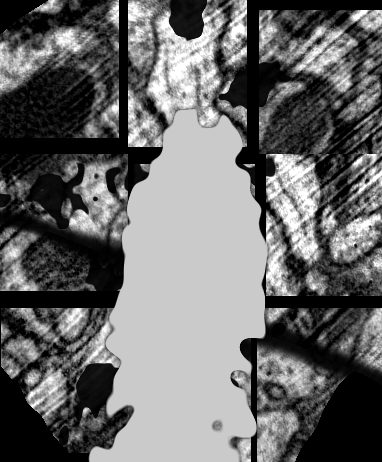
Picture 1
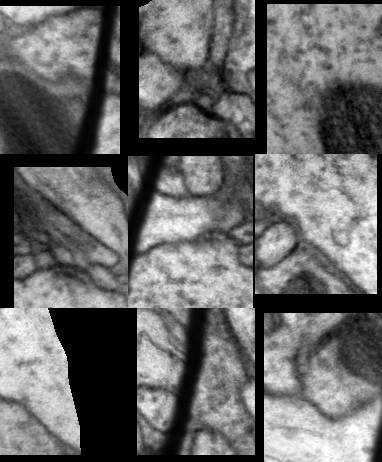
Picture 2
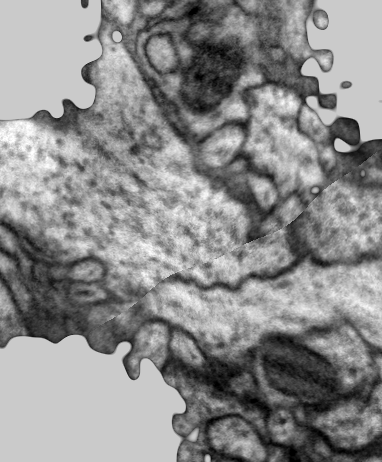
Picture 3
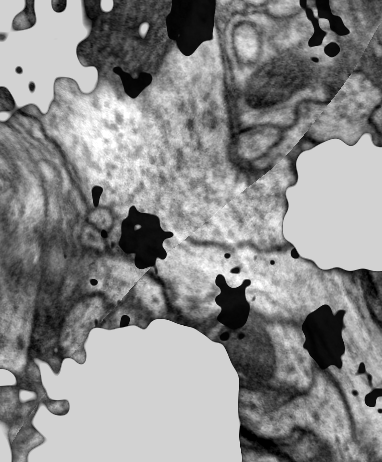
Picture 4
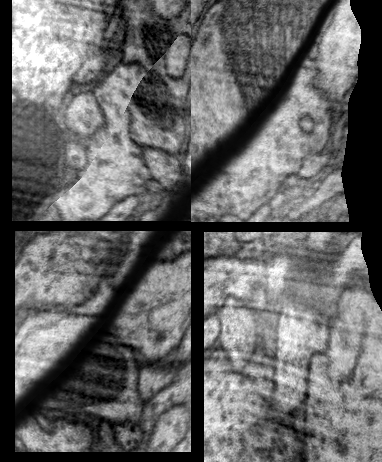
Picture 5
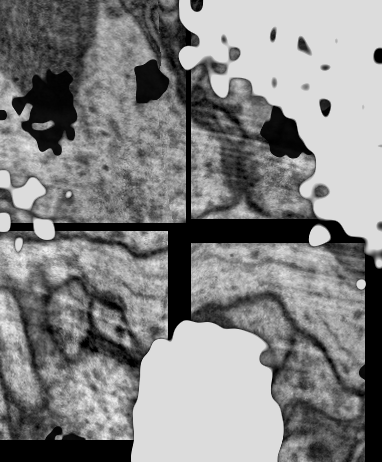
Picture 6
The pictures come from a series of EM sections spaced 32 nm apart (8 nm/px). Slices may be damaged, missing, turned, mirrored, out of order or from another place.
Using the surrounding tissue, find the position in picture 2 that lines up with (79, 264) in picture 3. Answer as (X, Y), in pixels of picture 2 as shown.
(31, 270)

